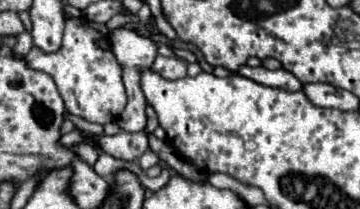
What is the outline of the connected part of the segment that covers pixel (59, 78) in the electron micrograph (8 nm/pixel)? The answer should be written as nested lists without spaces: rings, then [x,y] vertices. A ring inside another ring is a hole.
[[[67,18],[63,44],[59,52],[45,54],[41,48],[33,46],[31,52],[27,54],[27,64],[55,78],[57,90],[63,96],[69,114],[81,116],[89,122],[107,124],[107,122],[115,122],[121,116],[123,108],[127,106],[127,94],[121,78],[121,66],[111,50],[99,48],[97,44],[99,38],[103,38],[103,34],[91,28],[89,20]]]

